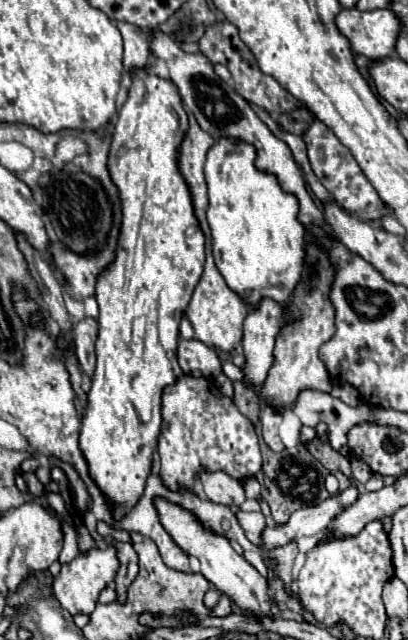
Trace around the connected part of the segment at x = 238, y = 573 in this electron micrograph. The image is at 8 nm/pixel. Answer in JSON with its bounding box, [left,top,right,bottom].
[153,497,271,615]

